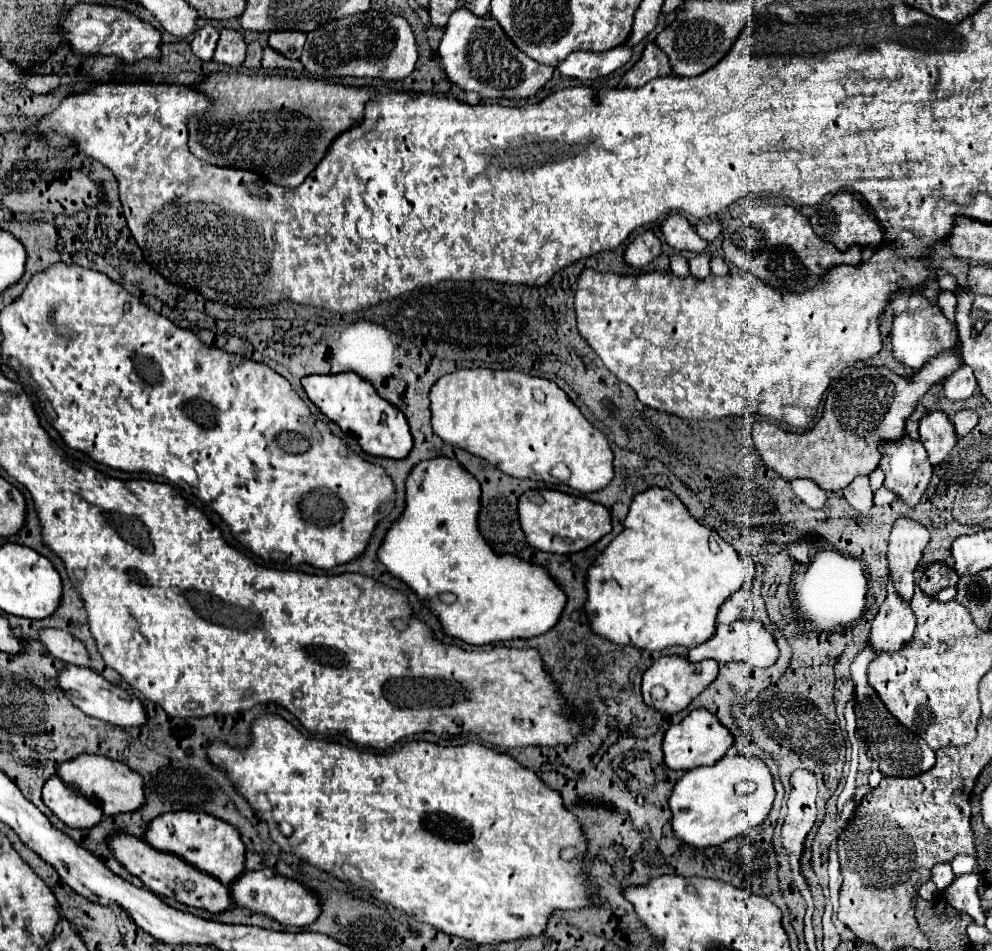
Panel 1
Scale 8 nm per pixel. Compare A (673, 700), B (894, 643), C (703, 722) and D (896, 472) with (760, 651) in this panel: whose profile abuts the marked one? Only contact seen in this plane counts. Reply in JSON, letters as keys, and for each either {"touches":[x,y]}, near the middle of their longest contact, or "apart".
{"A":{"touches":[701,660]},"B":"apart","C":"apart","D":"apart"}

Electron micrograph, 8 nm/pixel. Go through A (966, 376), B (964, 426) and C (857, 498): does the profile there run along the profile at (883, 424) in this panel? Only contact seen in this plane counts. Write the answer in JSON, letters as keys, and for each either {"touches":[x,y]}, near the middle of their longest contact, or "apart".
{"A":{"touches":[951,373]},"B":"apart","C":{"touches":[853,479]}}

